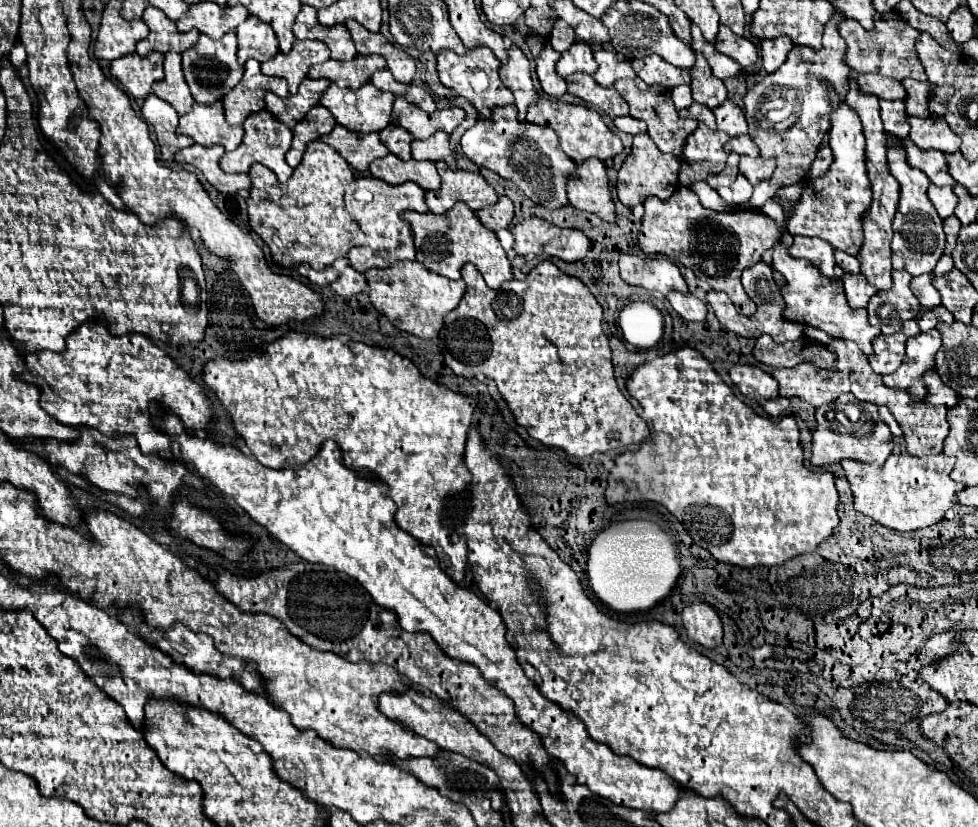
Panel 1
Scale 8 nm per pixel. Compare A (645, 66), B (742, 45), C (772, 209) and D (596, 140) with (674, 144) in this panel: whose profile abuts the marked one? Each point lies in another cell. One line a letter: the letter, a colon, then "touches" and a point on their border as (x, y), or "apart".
A: touches (652, 84)
B: apart
C: apart
D: apart

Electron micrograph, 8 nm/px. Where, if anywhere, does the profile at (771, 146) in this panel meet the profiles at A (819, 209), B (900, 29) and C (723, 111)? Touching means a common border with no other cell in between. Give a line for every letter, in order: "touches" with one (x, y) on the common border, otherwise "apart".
A: touches (829, 104)
B: touches (845, 44)
C: touches (745, 119)

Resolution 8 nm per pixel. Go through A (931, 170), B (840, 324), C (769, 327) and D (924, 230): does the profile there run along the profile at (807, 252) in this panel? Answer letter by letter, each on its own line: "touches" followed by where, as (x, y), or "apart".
A: apart
B: touches (819, 269)
C: apart
D: apart

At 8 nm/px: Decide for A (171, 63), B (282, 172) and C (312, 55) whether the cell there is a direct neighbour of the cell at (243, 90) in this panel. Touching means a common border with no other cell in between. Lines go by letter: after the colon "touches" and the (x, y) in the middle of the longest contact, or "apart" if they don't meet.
A: apart
B: touches (252, 113)
C: touches (276, 76)

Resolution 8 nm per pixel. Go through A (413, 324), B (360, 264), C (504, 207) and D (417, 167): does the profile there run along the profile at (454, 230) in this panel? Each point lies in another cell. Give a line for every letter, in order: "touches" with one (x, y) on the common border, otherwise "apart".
A: touches (439, 274)
B: touches (409, 222)
C: touches (483, 224)
D: apart

